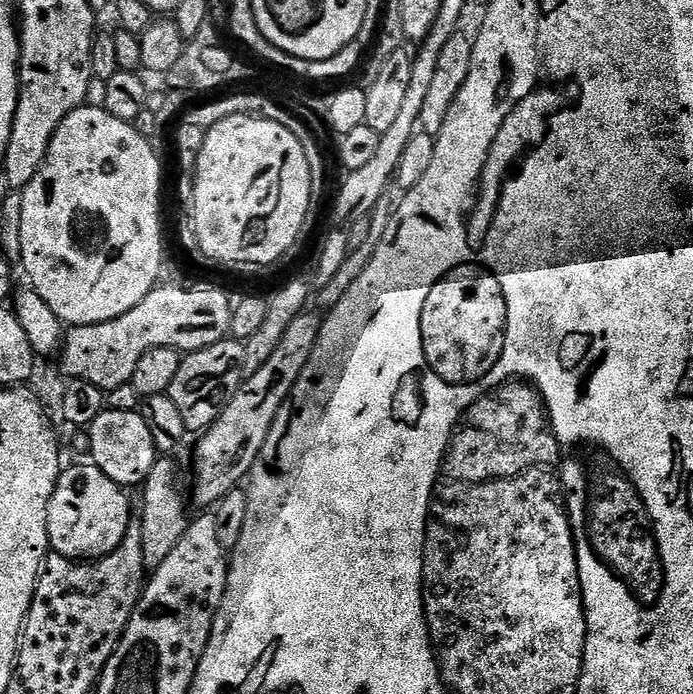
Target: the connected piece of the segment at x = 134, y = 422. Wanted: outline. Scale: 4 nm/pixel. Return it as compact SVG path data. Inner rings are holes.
M108 408L86 429L88 444L92 447L91 463L95 464L106 478L115 484L129 486L128 484L143 485L145 478L158 459L154 446L154 438L150 434L150 426L146 426L143 415L139 411L123 412Z

